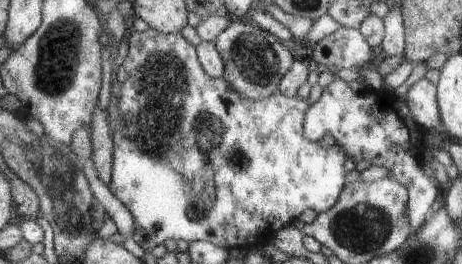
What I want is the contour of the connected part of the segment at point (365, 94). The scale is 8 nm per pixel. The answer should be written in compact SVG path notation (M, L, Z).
M338 78L323 88L320 99L312 104L305 117L305 134L310 141L316 143L325 135L332 135L338 147L344 148L346 153L350 154L351 160L354 162L368 161L371 165L385 167L391 178L409 187L409 215L413 233L418 233L426 225L426 221L431 217L432 205L434 201L440 200L441 195L438 181L433 176L428 177L422 165L425 131L426 129L419 125L409 105L399 99L396 100L392 93L369 88L354 93L346 81Z

